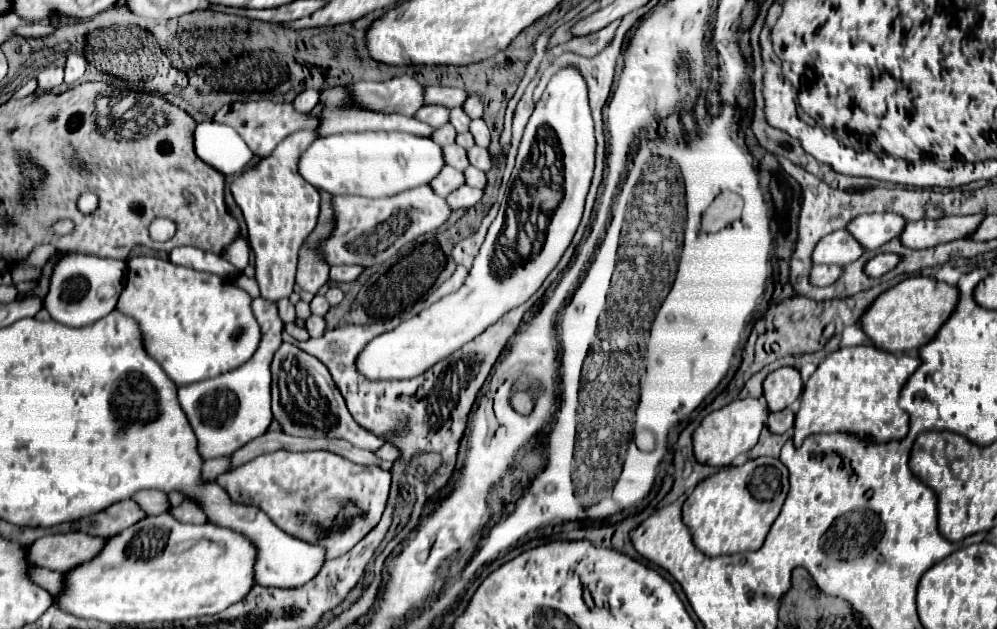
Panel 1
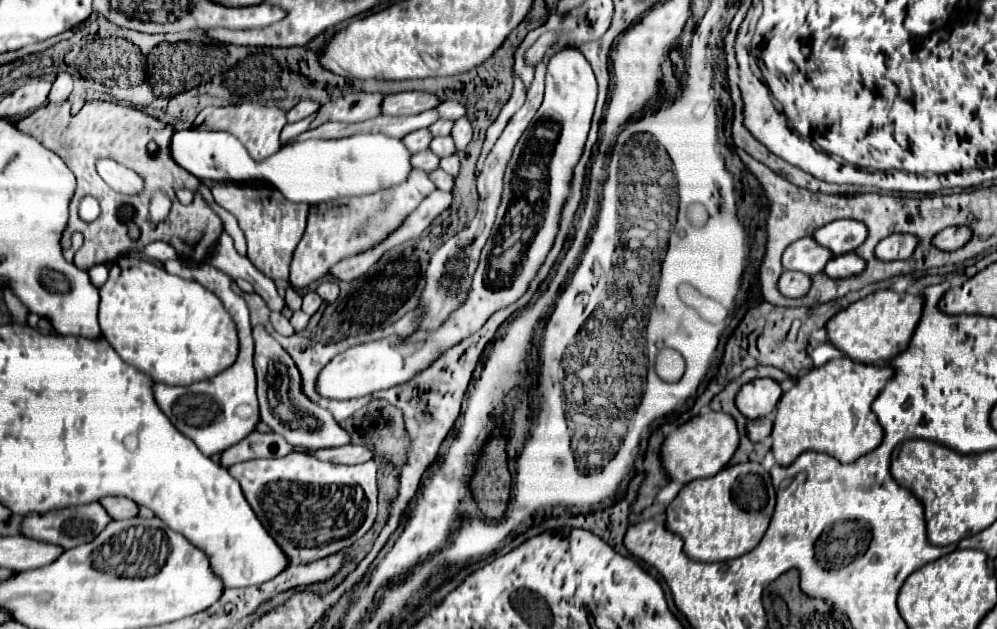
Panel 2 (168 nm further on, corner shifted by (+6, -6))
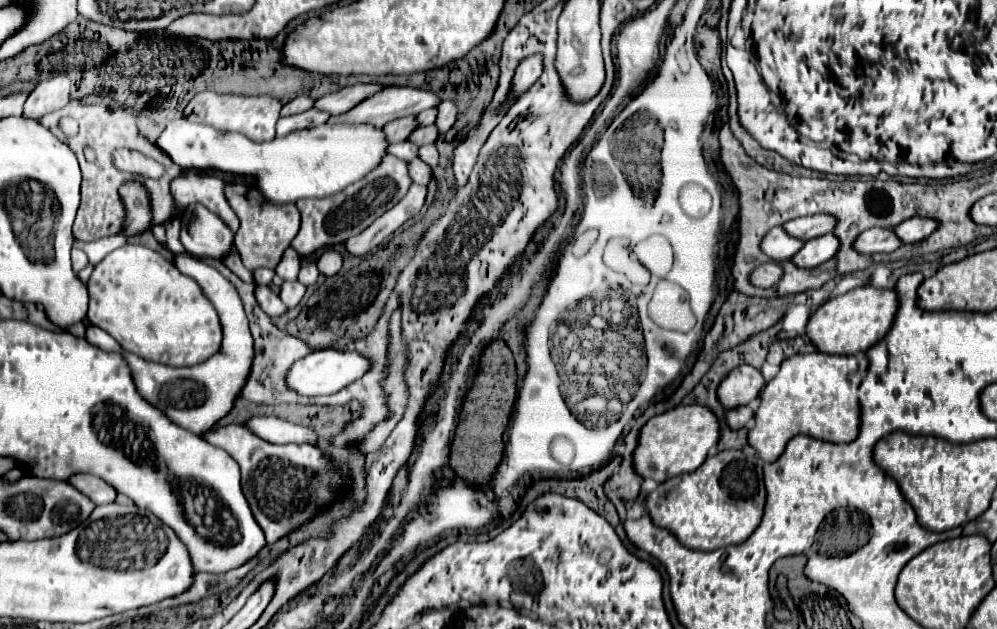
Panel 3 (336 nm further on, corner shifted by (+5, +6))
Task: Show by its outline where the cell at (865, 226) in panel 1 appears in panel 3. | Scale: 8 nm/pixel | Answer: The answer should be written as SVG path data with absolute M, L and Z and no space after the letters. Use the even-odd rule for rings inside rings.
M815 214L815 216L807 216L807 218L795 218L795 220L789 220L787 224L783 224L783 228L791 236L801 238L805 242L833 232L835 226L837 226L837 220L835 220L835 216L829 216L829 214Z

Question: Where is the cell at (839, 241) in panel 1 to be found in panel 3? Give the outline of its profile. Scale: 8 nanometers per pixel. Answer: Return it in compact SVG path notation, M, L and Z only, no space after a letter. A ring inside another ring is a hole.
M771 228L771 232L763 238L763 252L777 262L791 262L793 256L803 248L803 240L787 234L783 228Z

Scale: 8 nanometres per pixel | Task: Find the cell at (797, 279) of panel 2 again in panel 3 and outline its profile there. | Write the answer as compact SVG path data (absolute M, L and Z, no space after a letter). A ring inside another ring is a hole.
M773 262L761 264L761 266L755 268L755 272L751 274L751 282L753 282L755 286L761 286L761 288L775 286L781 278L783 278L783 268L781 268L779 264L773 264Z

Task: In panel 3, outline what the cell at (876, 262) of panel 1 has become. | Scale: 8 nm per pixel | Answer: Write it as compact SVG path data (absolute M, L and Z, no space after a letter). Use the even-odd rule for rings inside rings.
M835 234L831 236L819 236L819 240L809 240L803 246L803 252L799 252L799 256L795 256L795 264L801 268L815 268L831 258L835 258L835 254L839 252L841 242Z

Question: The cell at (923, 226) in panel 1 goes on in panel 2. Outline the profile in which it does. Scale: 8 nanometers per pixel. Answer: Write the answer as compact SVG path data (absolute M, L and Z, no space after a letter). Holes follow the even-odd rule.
M890 234L884 240L880 240L874 248L874 256L882 262L894 262L894 260L908 260L916 248L916 238L908 234Z

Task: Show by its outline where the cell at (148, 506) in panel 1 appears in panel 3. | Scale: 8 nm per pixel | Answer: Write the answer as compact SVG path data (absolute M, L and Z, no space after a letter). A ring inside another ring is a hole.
M75 474L75 478L71 478L69 484L73 484L75 488L79 488L97 506L99 504L111 504L117 498L117 490L113 486L105 484L101 478L95 478L91 474Z

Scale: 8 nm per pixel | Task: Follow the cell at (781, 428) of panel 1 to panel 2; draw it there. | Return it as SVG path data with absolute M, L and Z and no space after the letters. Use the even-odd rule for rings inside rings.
M768 414L764 418L756 418L756 420L748 420L748 424L746 424L748 438L752 442L760 442L762 438L766 438L770 434L772 422L774 422L774 414Z

